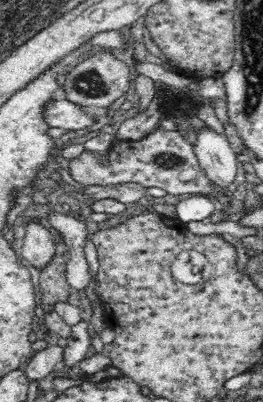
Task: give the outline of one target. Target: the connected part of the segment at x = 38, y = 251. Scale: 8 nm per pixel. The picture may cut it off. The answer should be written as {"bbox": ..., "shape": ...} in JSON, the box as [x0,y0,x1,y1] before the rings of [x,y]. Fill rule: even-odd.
{"bbox":[21,219,55,270],"shape":[[[35,219],[27,223],[21,249],[23,257],[40,270],[55,255],[53,235]]]}

